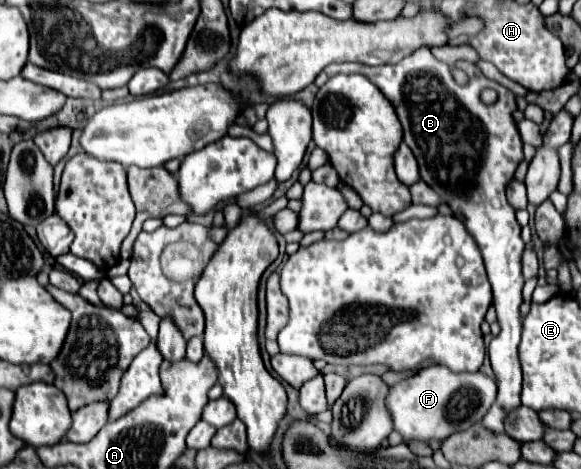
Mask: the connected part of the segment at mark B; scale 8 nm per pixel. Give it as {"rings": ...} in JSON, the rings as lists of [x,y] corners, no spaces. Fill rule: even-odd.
{"rings":[[[419,48],[399,64],[377,68],[363,64],[329,64],[317,76],[315,84],[323,86],[333,74],[345,74],[347,68],[355,68],[353,72],[367,76],[389,98],[401,120],[405,134],[403,140],[419,162],[421,178],[451,206],[483,254],[487,276],[493,286],[493,304],[497,308],[501,332],[489,344],[489,358],[497,376],[499,392],[481,422],[491,432],[503,434],[503,420],[507,412],[521,404],[521,366],[517,346],[523,328],[519,306],[523,290],[521,254],[525,244],[521,240],[521,226],[515,220],[515,210],[505,198],[505,188],[523,160],[523,140],[513,120],[513,112],[517,110],[515,96],[511,90],[485,78],[473,62],[465,60],[459,60],[457,68],[469,74],[469,84],[455,84],[449,66],[437,60],[429,48]],[[483,86],[497,90],[499,100],[493,106],[485,106],[481,102],[479,94]]]}

